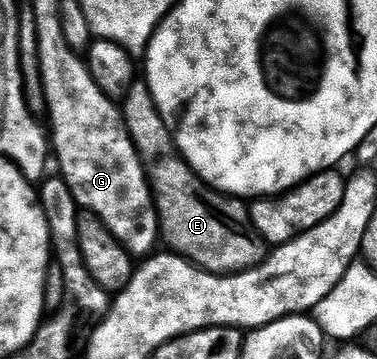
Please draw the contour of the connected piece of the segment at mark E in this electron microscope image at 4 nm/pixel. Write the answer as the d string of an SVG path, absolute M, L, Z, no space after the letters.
M135 80L125 91L120 108L130 137L148 166L160 212L160 233L170 244L167 246L200 268L218 274L234 274L262 264L268 256L268 246L254 230L247 202L243 198L220 193L206 184L178 152L171 126L160 115L156 99L145 80Z

